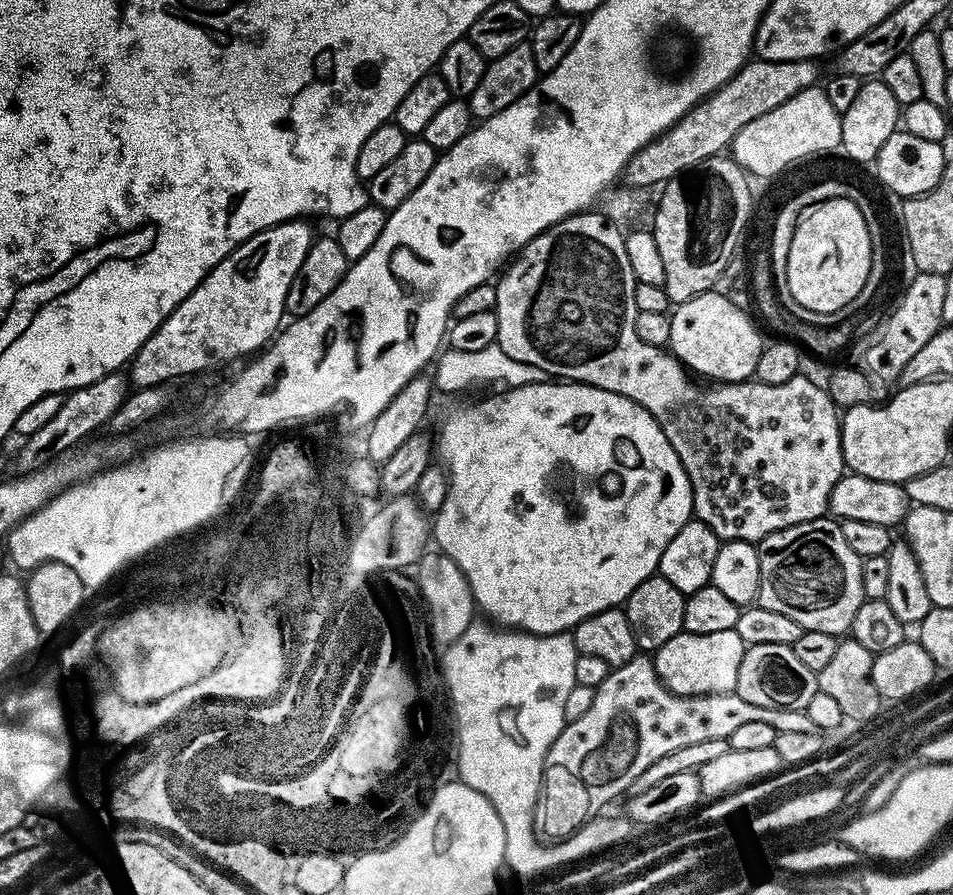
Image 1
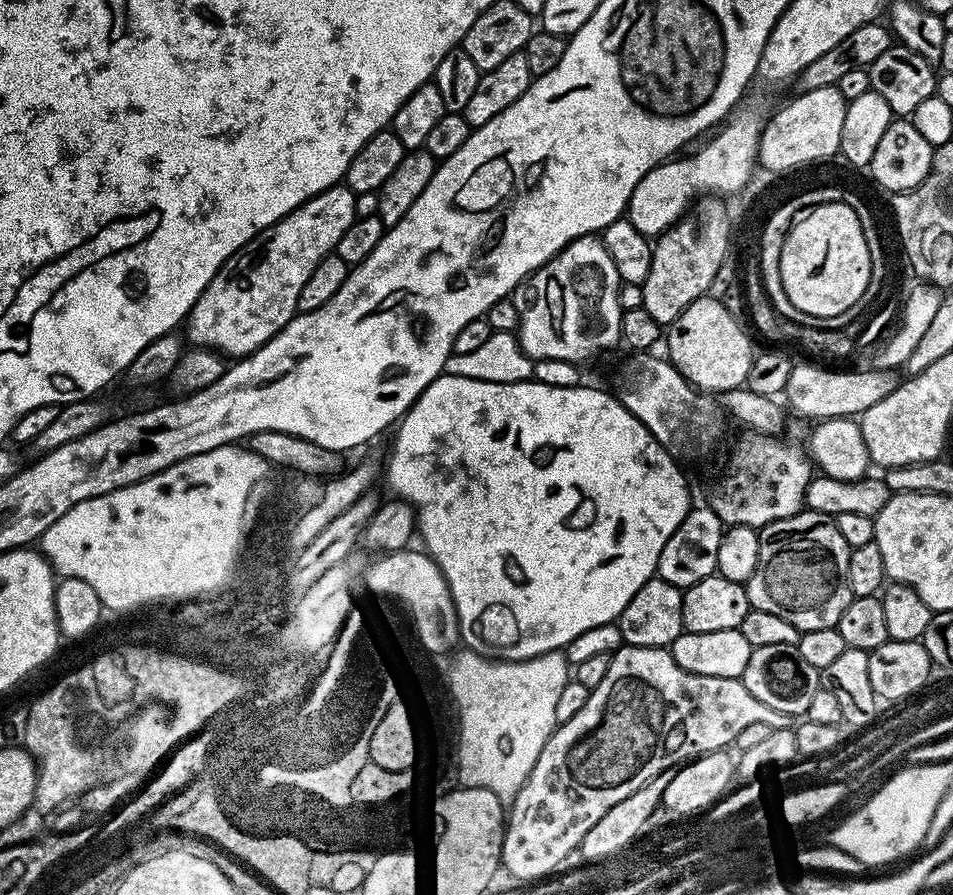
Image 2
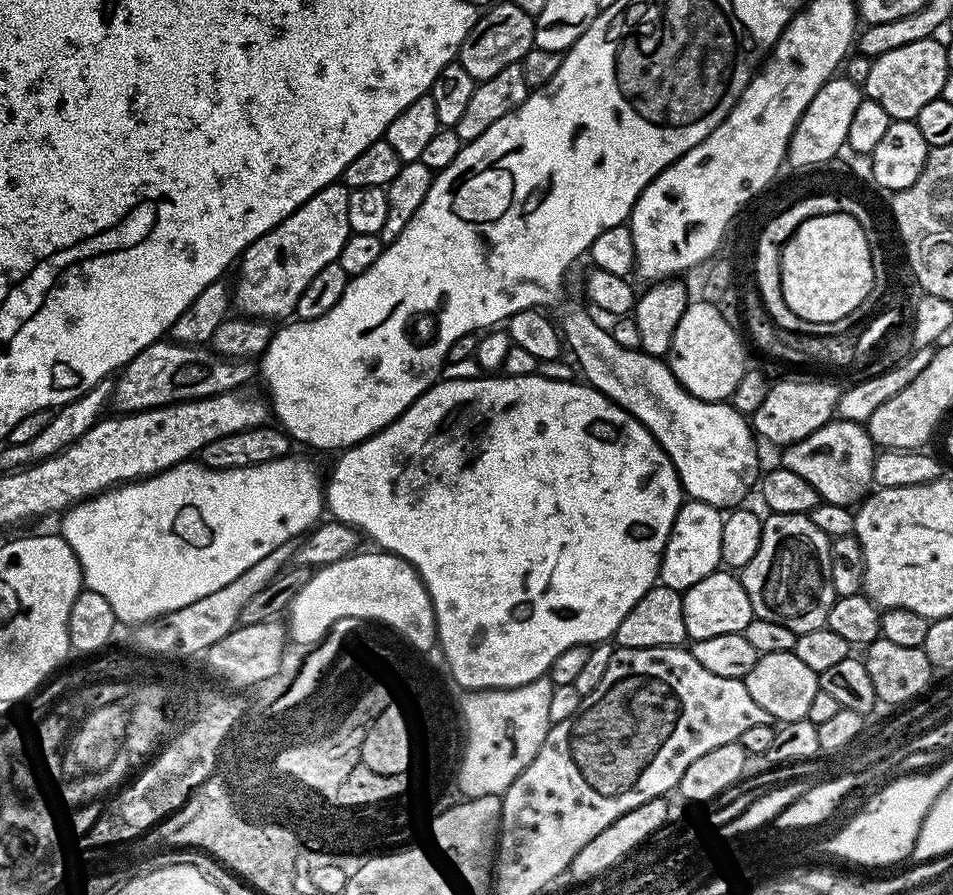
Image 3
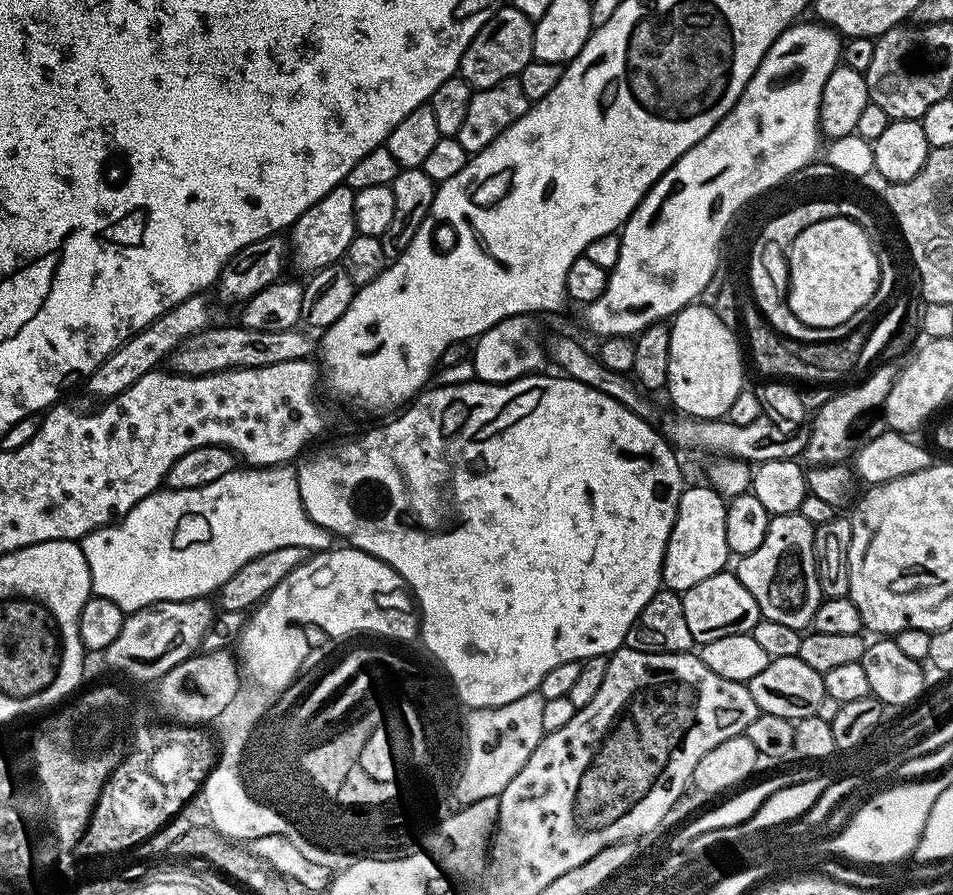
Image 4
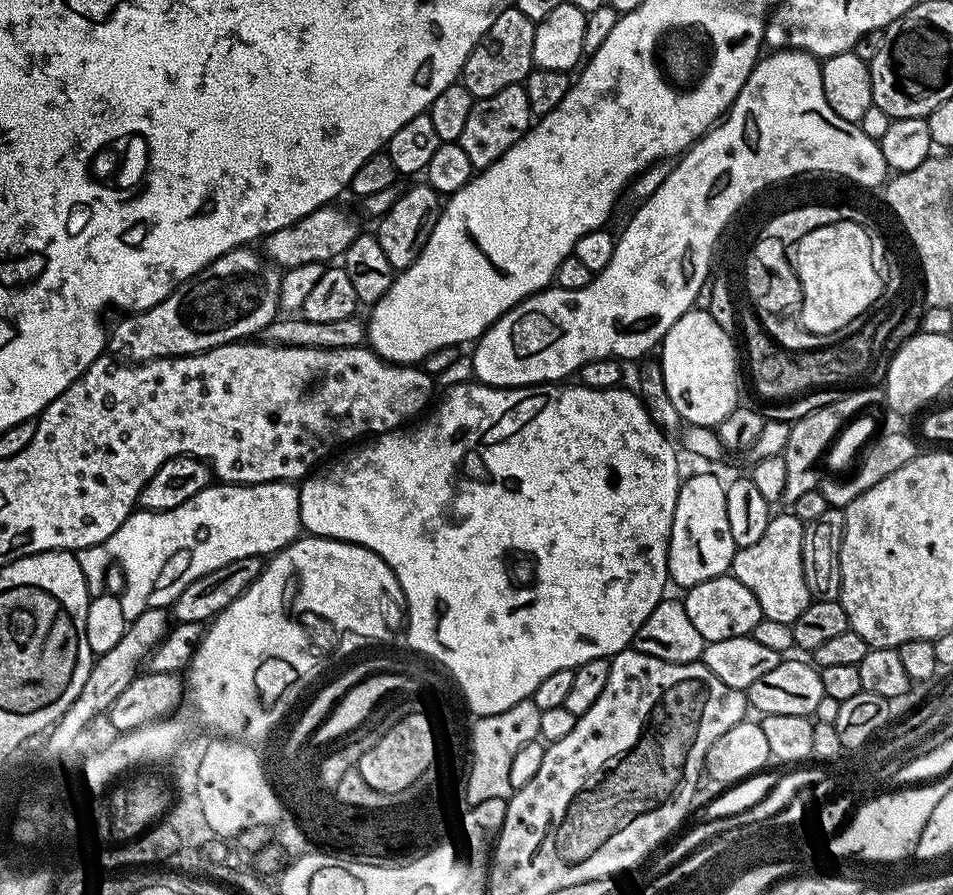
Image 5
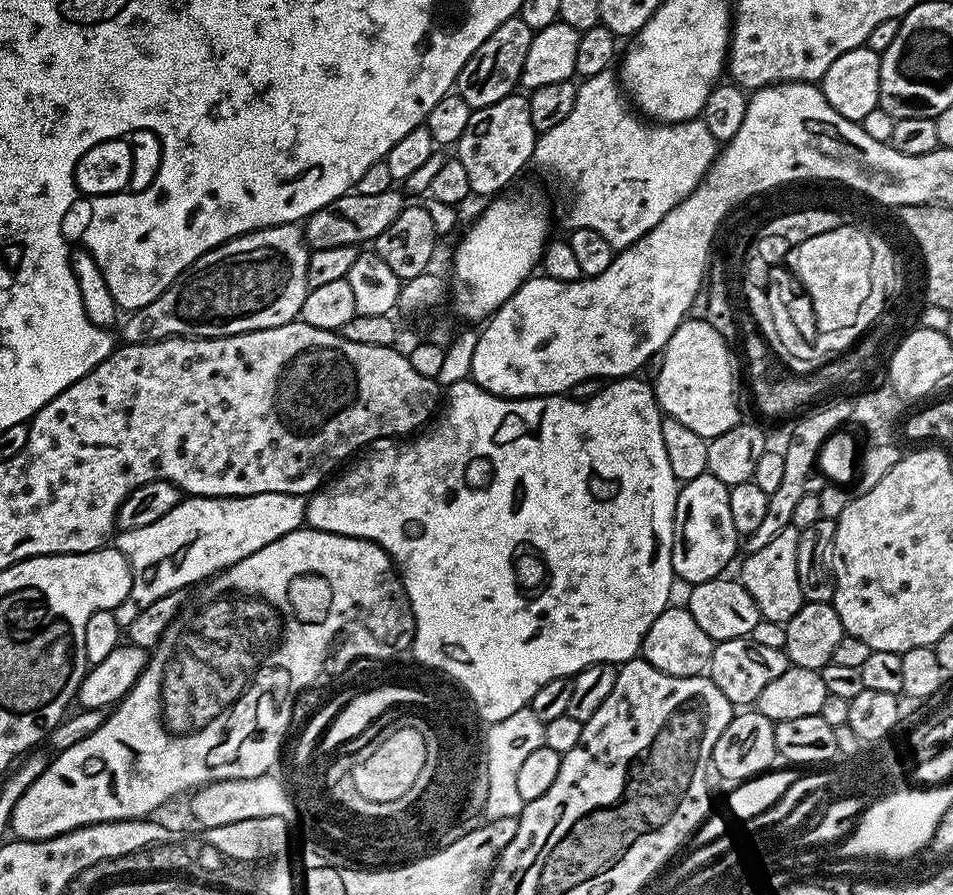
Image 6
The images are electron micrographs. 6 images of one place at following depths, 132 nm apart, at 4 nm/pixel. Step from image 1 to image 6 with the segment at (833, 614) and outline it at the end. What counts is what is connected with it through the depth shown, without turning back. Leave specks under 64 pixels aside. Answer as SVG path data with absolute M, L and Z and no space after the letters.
M788 527L782 530L762 550L754 550L745 555L744 565L740 568L738 579L754 598L761 617L775 624L787 624L794 614L806 603L802 586L798 586L798 538L800 529Z

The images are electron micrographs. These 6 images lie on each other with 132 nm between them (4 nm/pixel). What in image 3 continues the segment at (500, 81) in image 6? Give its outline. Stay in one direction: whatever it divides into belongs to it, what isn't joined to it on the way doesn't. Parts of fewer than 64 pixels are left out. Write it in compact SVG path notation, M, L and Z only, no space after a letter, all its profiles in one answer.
M511 2L496 4L487 9L484 16L473 23L464 34L464 41L458 46L458 61L470 77L479 82L494 78L506 66L519 64L536 42L536 21L526 10L518 10Z

